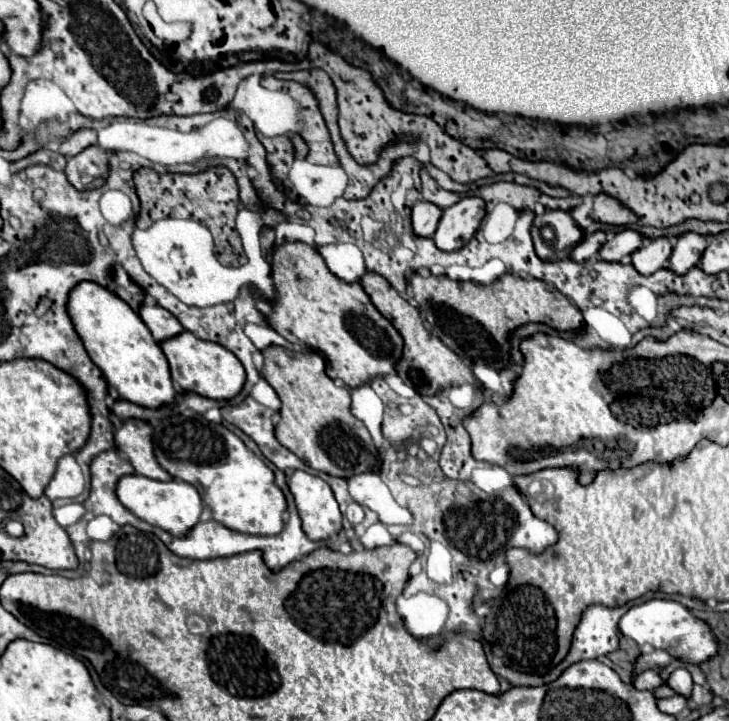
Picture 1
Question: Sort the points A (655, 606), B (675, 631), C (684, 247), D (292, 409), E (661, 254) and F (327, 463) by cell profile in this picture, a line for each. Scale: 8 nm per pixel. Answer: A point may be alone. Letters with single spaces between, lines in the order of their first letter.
A B
C
D F
E

